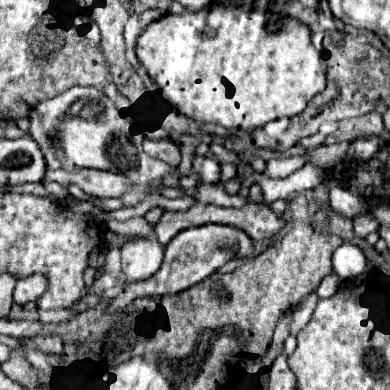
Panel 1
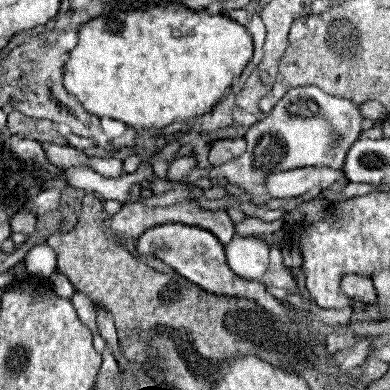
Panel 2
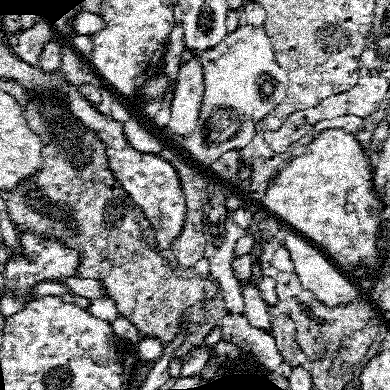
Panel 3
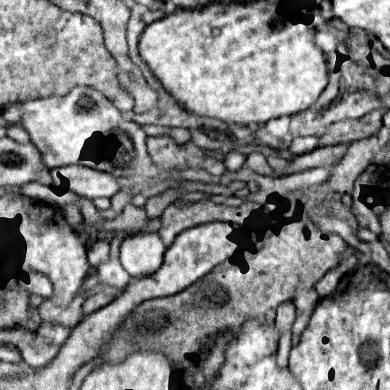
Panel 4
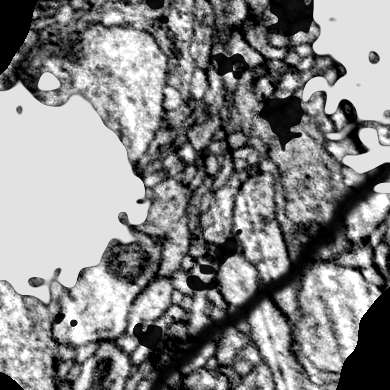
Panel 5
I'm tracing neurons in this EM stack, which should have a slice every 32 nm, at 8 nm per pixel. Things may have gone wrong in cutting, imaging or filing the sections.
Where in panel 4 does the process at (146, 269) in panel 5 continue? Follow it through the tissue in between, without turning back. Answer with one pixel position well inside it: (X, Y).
(84, 128)

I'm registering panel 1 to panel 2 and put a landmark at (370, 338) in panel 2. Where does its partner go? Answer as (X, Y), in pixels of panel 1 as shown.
(19, 338)

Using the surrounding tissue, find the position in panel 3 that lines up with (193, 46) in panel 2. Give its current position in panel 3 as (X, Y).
(335, 190)

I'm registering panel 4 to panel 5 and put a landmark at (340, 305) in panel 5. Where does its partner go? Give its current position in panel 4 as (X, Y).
(144, 389)

